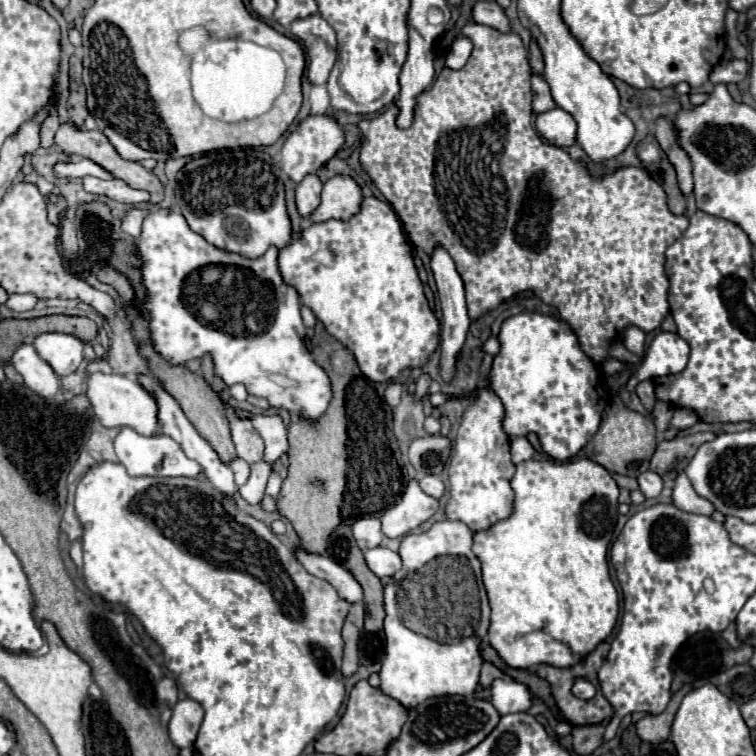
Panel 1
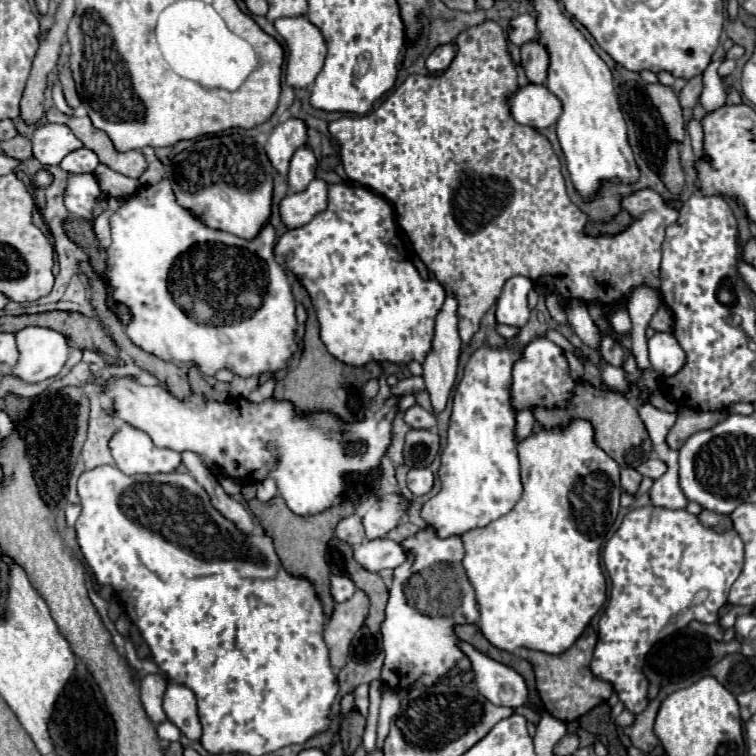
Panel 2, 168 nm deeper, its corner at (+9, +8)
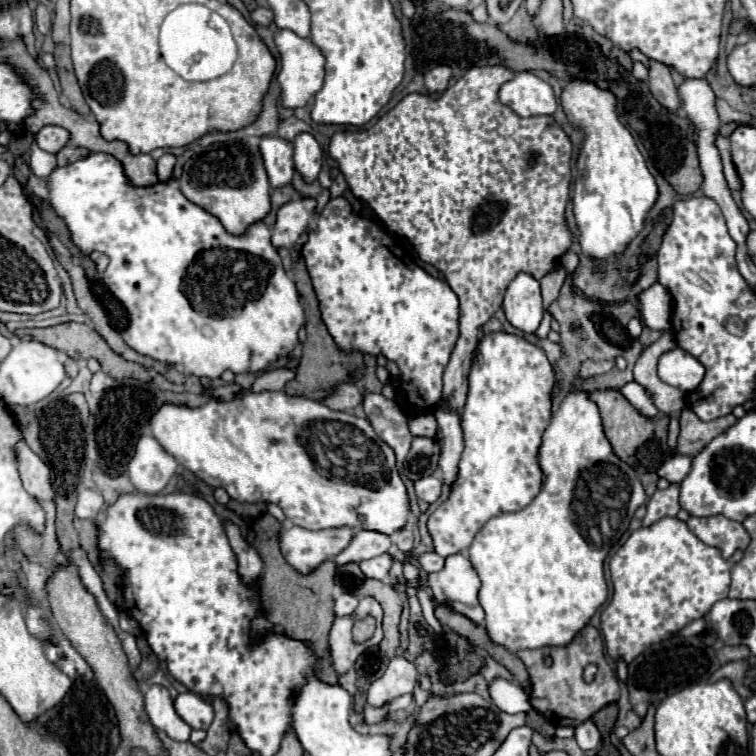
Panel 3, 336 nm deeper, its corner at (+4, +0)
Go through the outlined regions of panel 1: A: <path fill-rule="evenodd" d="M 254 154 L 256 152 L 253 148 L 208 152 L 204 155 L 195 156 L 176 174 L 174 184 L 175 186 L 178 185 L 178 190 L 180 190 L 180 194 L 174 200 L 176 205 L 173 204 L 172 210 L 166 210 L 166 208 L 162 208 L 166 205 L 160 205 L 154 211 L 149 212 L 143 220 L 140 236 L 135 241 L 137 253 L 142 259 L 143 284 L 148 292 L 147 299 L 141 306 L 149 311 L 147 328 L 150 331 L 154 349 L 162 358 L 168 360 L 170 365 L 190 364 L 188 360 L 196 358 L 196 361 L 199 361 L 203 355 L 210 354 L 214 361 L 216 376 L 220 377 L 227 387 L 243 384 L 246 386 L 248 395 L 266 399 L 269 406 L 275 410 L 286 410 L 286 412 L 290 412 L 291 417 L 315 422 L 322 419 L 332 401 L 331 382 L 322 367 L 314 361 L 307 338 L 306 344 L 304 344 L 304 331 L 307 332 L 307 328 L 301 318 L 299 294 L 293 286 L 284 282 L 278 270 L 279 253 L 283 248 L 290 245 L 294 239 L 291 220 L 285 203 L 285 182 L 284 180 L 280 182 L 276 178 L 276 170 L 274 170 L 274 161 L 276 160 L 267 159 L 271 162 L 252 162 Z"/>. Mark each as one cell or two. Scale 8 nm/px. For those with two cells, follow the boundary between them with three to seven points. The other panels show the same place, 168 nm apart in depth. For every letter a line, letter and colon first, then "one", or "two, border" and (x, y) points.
A: two, border (173, 207), (193, 231), (221, 249), (250, 258), (262, 255), (271, 246), (279, 252)

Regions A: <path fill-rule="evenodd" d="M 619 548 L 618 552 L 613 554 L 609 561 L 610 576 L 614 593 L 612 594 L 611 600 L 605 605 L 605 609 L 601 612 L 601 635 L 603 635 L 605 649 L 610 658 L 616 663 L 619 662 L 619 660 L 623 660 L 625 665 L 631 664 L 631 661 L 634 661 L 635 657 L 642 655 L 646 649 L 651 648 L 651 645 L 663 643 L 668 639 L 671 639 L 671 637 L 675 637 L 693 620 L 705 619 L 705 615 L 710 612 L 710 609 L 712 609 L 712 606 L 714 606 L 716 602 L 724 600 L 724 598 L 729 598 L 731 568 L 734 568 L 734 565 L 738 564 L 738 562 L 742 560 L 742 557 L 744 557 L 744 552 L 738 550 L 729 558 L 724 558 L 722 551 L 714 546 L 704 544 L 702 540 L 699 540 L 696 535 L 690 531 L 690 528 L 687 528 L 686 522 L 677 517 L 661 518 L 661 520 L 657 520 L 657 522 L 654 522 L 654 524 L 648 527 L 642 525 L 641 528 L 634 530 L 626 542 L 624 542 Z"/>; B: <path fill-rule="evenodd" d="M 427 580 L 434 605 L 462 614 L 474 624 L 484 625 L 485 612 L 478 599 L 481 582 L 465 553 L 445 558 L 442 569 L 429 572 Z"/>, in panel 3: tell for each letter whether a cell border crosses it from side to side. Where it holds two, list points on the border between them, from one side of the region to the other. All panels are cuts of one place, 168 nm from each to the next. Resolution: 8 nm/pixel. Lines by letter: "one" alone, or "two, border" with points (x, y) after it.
A: one
B: one

